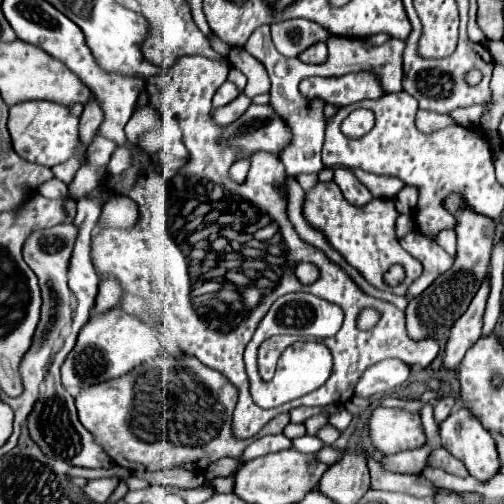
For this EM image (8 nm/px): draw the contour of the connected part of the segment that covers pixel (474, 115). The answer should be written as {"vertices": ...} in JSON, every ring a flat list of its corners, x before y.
{"vertices":[[470,106,470,108,460,108,450,114,458,124,478,124,480,116,484,112,484,106]]}

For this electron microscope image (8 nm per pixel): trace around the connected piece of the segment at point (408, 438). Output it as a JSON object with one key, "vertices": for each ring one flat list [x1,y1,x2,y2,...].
{"vertices":[[382,406,370,418,370,438,382,454,396,454,426,442,418,412]]}

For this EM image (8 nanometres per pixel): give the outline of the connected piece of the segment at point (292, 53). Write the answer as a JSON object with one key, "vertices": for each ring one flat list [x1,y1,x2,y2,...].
{"vertices":[[304,18,272,24,274,46,282,56,288,56,288,58,296,58,312,44,326,42,328,38,330,34,322,26]]}

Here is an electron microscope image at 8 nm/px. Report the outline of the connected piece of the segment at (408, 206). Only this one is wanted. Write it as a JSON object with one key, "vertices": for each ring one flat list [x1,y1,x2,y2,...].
{"vertices":[[404,186,398,192,398,196,394,198,394,206,402,214,412,214,414,208,416,208,416,200,418,200,418,190,414,186]]}

